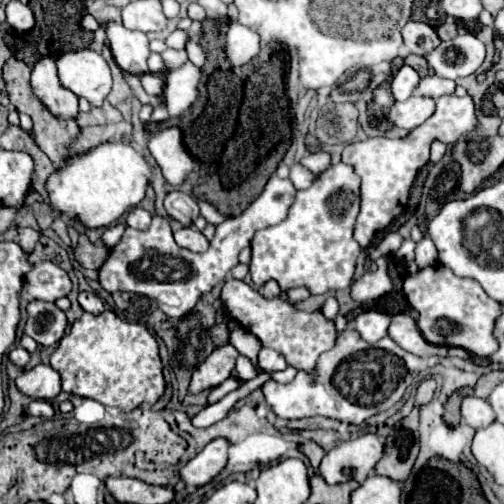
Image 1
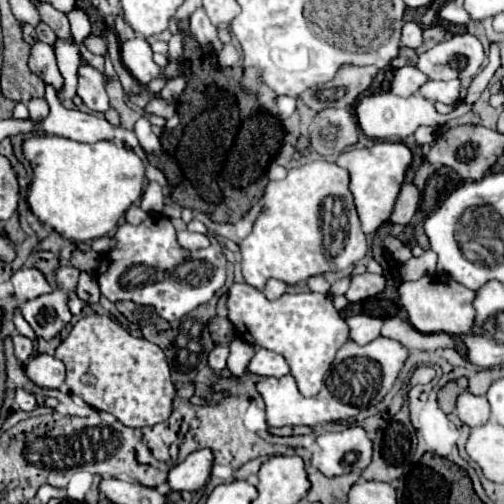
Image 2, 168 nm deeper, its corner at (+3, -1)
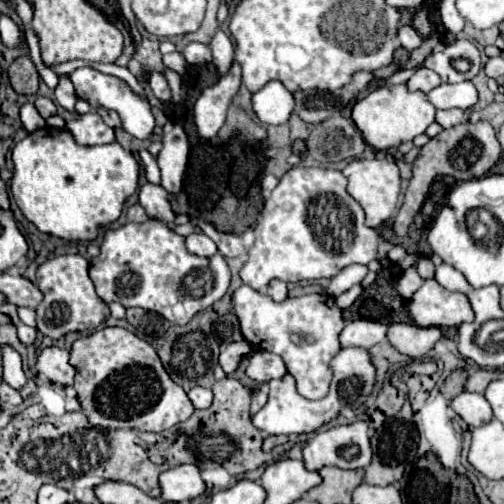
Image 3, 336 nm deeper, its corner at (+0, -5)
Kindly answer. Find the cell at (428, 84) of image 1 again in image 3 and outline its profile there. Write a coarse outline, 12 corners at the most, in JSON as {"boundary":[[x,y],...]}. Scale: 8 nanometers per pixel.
{"boundary":[[472,82],[440,84],[428,100],[436,108],[472,108]]}

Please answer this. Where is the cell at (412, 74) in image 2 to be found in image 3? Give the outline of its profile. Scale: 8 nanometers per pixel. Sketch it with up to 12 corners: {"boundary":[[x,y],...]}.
{"boundary":[[428,68],[416,70],[408,90],[428,92],[440,84],[440,76]]}

